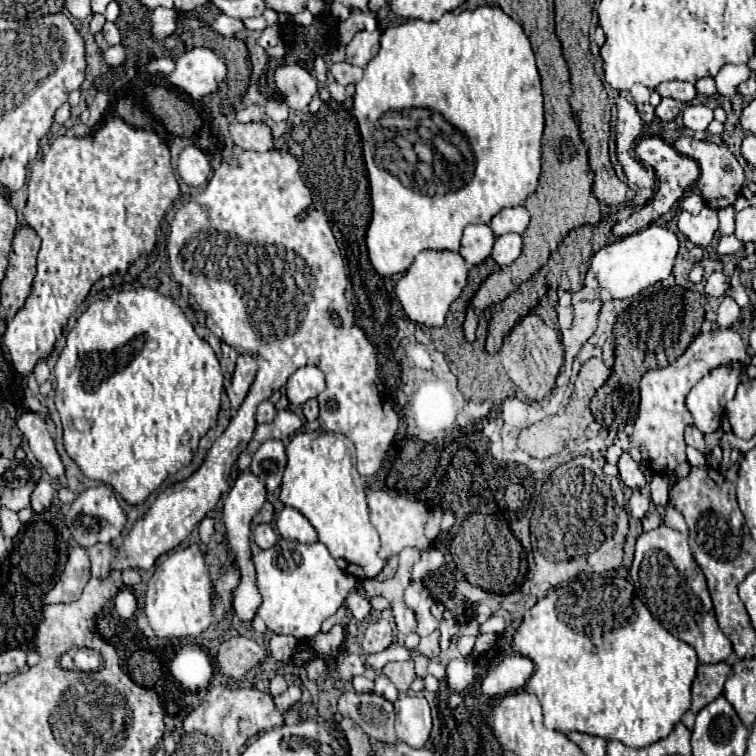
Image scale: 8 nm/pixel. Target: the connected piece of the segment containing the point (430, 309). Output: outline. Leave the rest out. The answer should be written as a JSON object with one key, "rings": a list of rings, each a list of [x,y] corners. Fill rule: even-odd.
{"rings":[[[422,251],[416,255],[412,267],[396,283],[396,297],[402,303],[404,313],[426,327],[442,327],[448,307],[462,293],[468,279],[466,261],[454,251]]]}

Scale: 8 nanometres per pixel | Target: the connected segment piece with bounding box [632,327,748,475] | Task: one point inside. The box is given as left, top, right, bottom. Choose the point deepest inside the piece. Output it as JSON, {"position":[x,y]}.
{"position":[662,417]}

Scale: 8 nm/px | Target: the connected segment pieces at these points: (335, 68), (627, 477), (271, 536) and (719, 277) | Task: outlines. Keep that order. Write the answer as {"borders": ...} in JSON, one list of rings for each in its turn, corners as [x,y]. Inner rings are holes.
{"borders":[[[[336,63],[336,65],[332,65],[330,73],[344,87],[350,85],[350,83],[358,83],[362,79],[362,69],[354,67],[354,65],[348,65],[348,63]]],[[[622,453],[620,461],[618,461],[618,469],[620,469],[620,481],[630,487],[630,489],[642,489],[646,485],[646,479],[638,467],[638,463],[628,455],[628,453]]],[[[258,525],[256,529],[254,529],[254,541],[256,541],[256,545],[260,547],[260,549],[270,549],[274,543],[276,543],[276,539],[278,539],[278,535],[276,535],[276,531],[272,529],[272,525]]],[[[712,273],[704,287],[706,295],[712,295],[712,297],[724,297],[728,289],[730,289],[730,283],[726,281],[726,277],[722,273]]]]}

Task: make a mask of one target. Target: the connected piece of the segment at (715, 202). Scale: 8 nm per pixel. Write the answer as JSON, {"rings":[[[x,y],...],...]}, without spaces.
{"rings":[[[680,135],[674,141],[674,147],[678,153],[688,155],[694,161],[698,161],[698,165],[700,165],[700,193],[702,193],[702,199],[706,201],[708,207],[722,209],[722,207],[732,205],[738,199],[738,193],[744,185],[744,169],[740,167],[740,163],[736,161],[736,157],[732,155],[732,151],[728,147],[716,145],[710,141],[700,141],[690,135]]]}

